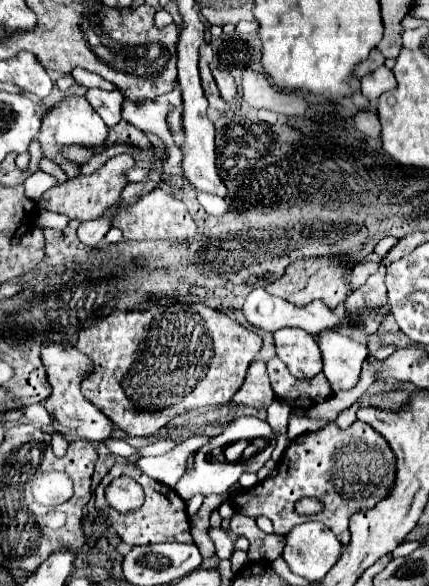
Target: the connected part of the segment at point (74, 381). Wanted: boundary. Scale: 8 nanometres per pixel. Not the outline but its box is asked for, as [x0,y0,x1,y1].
[41,342,115,440]

